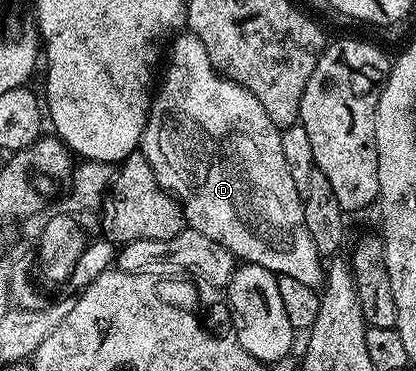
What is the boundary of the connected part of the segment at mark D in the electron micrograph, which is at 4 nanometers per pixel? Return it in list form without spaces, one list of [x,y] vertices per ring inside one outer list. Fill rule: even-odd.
[[[187,30],[182,34],[176,35],[170,41],[169,52],[170,48],[171,57],[167,60],[167,69],[164,72],[162,69],[157,91],[151,101],[151,109],[145,122],[143,143],[141,145],[142,159],[149,162],[149,166],[155,175],[156,185],[162,191],[174,197],[178,207],[179,204],[183,207],[183,216],[187,219],[185,221],[186,227],[205,234],[205,238],[225,246],[236,258],[242,258],[248,264],[256,264],[270,272],[278,270],[284,276],[297,278],[297,282],[305,282],[305,286],[318,289],[325,280],[325,264],[320,257],[317,246],[314,245],[313,237],[309,234],[308,227],[305,226],[304,197],[299,195],[297,186],[293,186],[293,178],[289,174],[289,166],[285,166],[285,153],[281,151],[281,138],[283,137],[281,129],[271,121],[269,114],[265,114],[265,106],[261,106],[261,102],[257,102],[257,98],[253,98],[253,94],[249,94],[249,90],[245,90],[245,86],[233,82],[228,76],[222,76],[212,66],[209,62],[209,56],[205,54],[205,46],[201,46],[201,40],[193,35],[191,31]]]

